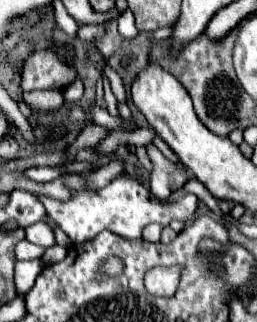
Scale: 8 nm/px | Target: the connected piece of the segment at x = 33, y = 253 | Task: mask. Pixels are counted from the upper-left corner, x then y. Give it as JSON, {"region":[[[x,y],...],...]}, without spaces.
{"region":[[[24,239],[16,245],[16,259],[38,259],[38,257],[44,255],[44,251],[46,251],[44,247],[34,245],[34,243]]]}

